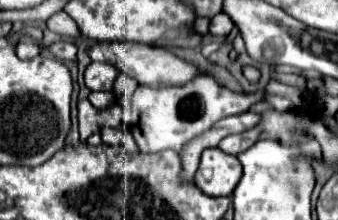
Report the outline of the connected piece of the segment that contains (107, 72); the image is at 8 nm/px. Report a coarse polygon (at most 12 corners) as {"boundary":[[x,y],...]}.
{"boundary":[[90,63],[84,81],[90,91],[112,91],[118,69]]}

